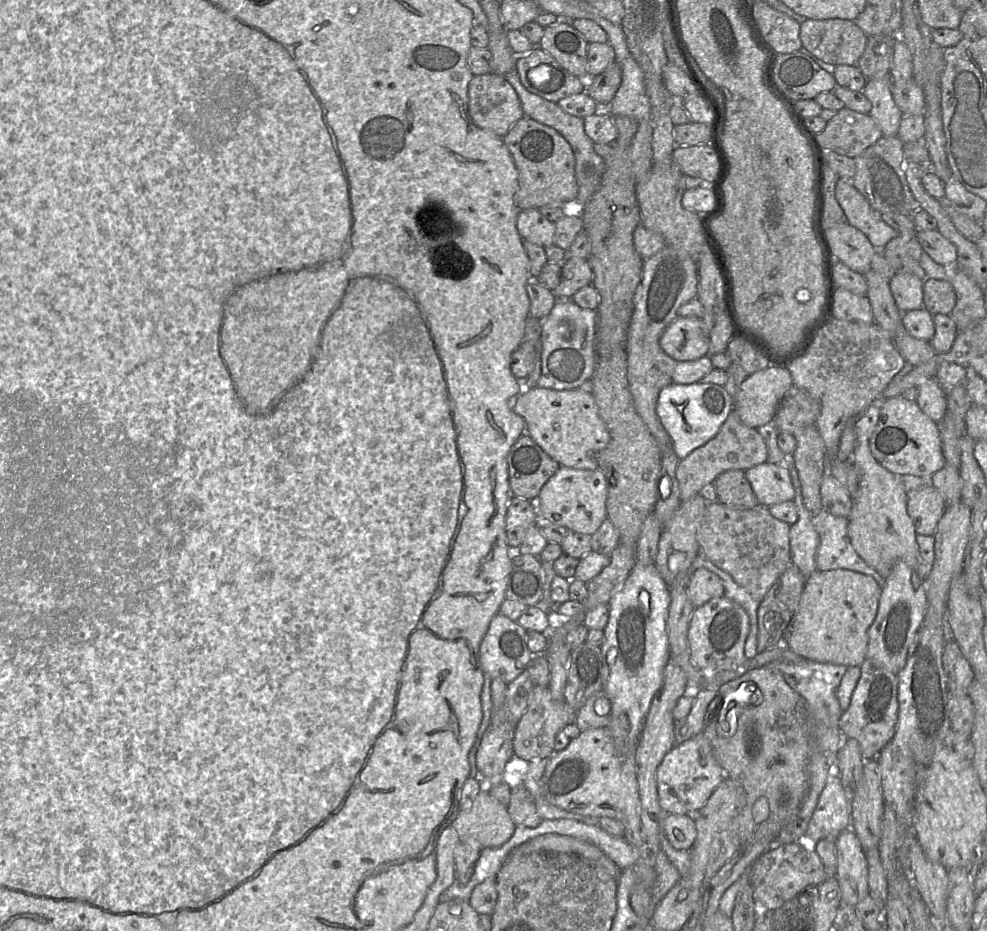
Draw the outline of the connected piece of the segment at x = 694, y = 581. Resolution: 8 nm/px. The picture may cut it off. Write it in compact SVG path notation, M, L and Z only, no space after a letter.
M704 567L691 572L687 594L695 608L711 599L723 597L724 593L723 582L714 572Z

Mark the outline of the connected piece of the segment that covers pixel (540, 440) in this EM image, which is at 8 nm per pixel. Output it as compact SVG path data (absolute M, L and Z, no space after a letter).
M538 386L524 387L513 400L512 408L525 420L526 434L561 467L598 469L598 458L609 445L611 436L592 393L580 388L559 391Z

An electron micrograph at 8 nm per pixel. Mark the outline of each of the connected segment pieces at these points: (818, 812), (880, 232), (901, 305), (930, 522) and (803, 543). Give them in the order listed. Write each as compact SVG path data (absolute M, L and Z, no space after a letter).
M836 755L830 759L826 784L806 832L793 843L814 846L823 838L834 838L851 828L852 799L845 790L836 770Z
M839 178L835 197L847 217L847 222L860 230L873 247L884 247L898 235L898 232L881 218L881 213L874 210L853 186L851 180Z
M896 272L889 280L896 305L902 313L923 307L924 280L911 273Z
M932 484L908 493L907 512L917 534L934 536L946 508L944 497Z
M790 466L790 475L795 490L793 502L797 509L798 519L790 527L791 561L797 566L806 580L816 570L816 553L819 536L812 522L813 514L806 508L802 496L802 486L798 471Z

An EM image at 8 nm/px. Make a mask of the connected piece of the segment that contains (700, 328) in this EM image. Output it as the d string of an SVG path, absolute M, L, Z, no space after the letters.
M679 316L662 333L660 346L669 357L677 362L696 360L708 354L710 334L706 334L702 319L693 316Z

